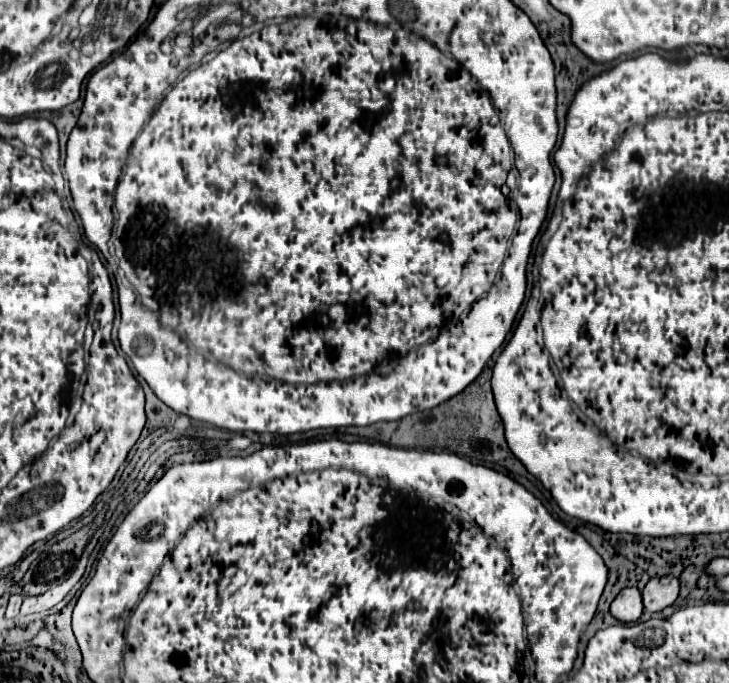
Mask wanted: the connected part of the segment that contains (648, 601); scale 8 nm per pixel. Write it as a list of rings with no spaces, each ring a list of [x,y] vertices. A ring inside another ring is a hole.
[[[675,575],[653,577],[643,589],[643,605],[647,613],[655,613],[673,605],[677,597],[679,597],[679,579]]]

